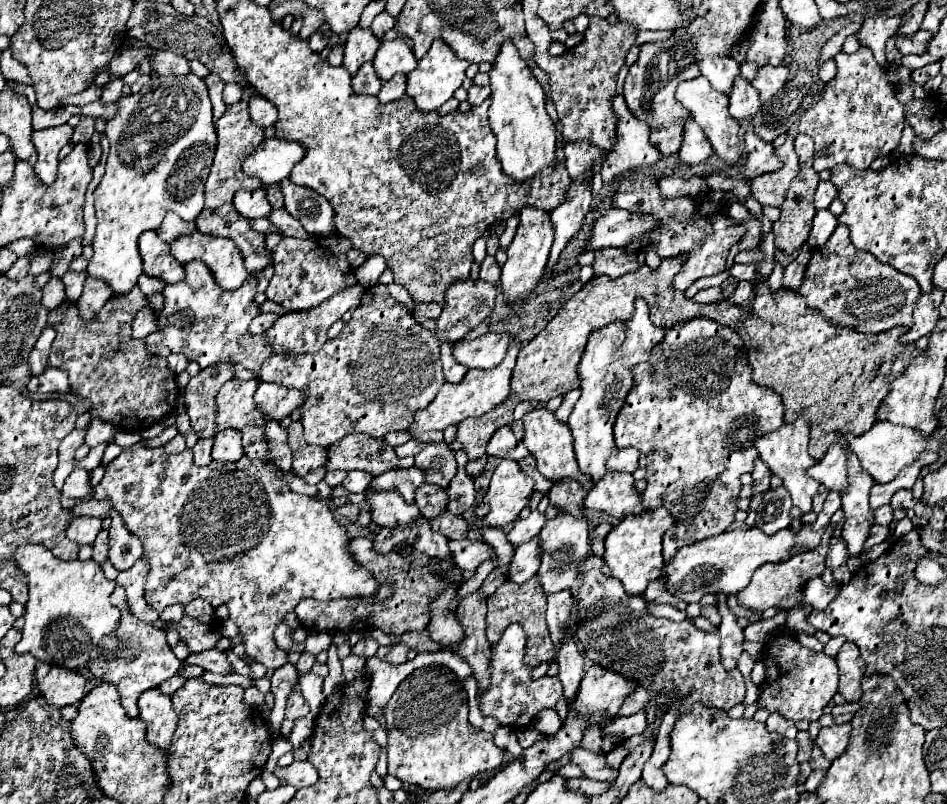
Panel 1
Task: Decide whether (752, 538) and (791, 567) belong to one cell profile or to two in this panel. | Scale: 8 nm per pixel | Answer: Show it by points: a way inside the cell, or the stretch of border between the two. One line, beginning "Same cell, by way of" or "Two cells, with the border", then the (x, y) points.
Two cells, with the border (748, 585), (754, 572), (760, 566), (781, 562), (783, 559), (791, 557), (793, 553), (812, 550), (812, 548), (820, 545), (820, 540)

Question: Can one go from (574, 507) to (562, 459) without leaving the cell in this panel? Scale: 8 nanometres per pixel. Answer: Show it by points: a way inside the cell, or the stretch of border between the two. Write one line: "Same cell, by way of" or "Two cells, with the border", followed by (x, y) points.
Two cells, with the border (553, 483), (564, 481), (564, 478), (573, 478), (575, 481), (581, 482), (582, 484), (589, 483)

